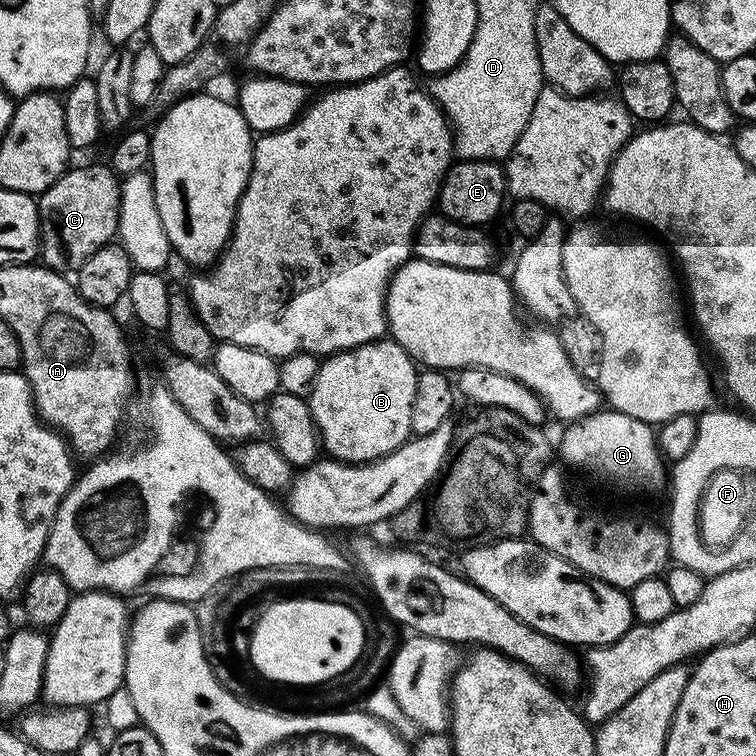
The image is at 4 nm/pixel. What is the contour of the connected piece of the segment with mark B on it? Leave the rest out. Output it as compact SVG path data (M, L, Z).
M381 338L327 357L321 363L312 392L306 397L323 451L331 459L343 460L345 464L366 464L401 448L412 436L410 406L414 406L417 375L418 368L412 357L391 338Z

